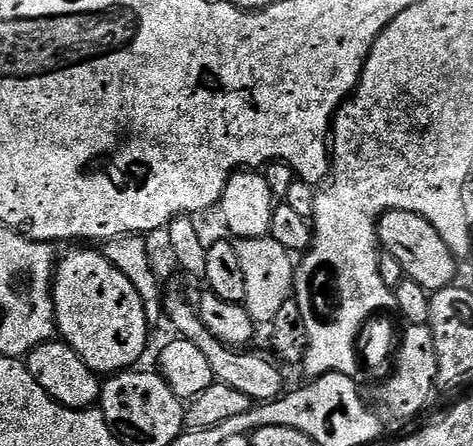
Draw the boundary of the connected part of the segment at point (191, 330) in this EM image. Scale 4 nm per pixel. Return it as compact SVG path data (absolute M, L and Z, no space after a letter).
M171 296L167 300L167 316L171 319L171 324L176 328L178 335L182 339L193 342L201 354L205 354L205 359L209 361L209 366L213 370L216 381L225 386L233 386L233 390L241 390L253 402L264 402L276 400L285 392L283 386L283 376L279 373L280 365L274 359L266 360L263 356L258 356L252 350L236 350L228 348L222 344L217 337L201 322L198 307L191 304L183 296Z

